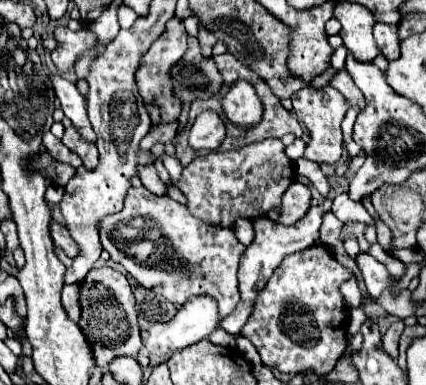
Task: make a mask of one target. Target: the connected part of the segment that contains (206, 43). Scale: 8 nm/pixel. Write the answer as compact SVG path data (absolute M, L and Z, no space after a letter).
M200 24L200 34L198 34L198 40L200 40L200 48L202 48L202 54L204 56L210 56L210 50L212 50L212 46L216 44L216 38L206 30L206 28L202 28L202 24Z

